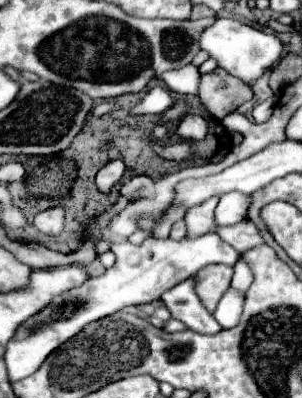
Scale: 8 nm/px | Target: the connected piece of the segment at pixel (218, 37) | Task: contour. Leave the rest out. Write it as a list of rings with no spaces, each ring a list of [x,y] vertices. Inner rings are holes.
[[[230,17],[216,19],[210,27],[206,27],[198,39],[198,45],[218,63],[218,67],[226,69],[230,75],[242,79],[248,85],[256,81],[266,69],[270,69],[280,59],[280,51],[282,51],[282,43],[276,35],[254,29],[252,25],[246,25]]]

